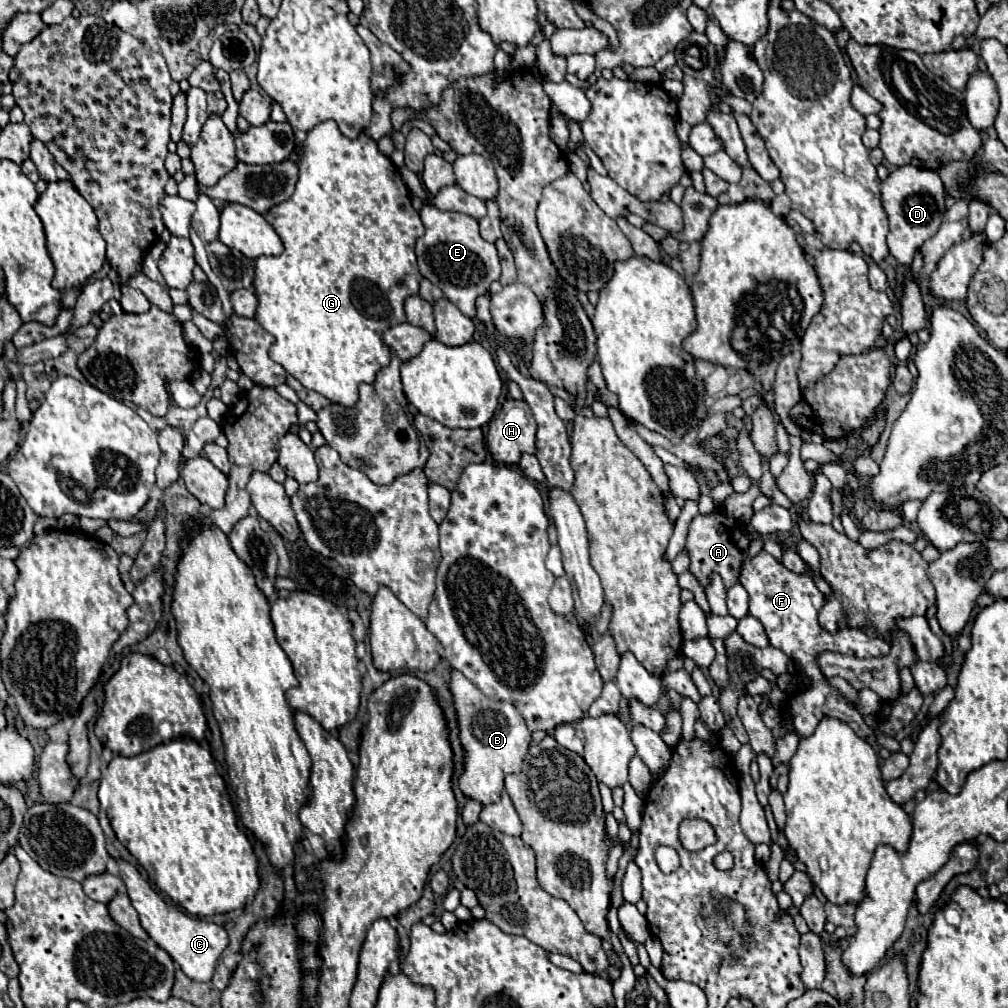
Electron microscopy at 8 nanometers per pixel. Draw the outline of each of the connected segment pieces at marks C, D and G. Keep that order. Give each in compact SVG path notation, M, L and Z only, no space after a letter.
M118 857L116 863L118 863L120 877L124 881L126 893L130 897L130 901L132 901L132 907L138 911L140 923L142 923L144 931L150 935L150 939L158 947L162 947L180 965L180 969L190 979L194 979L194 981L210 981L210 977L214 973L214 965L216 965L218 957L222 955L222 951L228 945L228 935L226 935L224 927L220 927L216 923L210 923L210 921L202 921L198 917L192 917L192 915L180 911L174 903L164 901L150 887L150 883L140 877L138 869L132 863L128 863L122 857Z
M914 165L896 167L886 181L882 181L882 205L888 213L890 233L888 233L888 247L890 253L908 267L914 259L916 249L930 239L946 213L946 191L940 175L934 169L920 169Z
M324 121L308 133L304 143L306 143L304 155L298 163L300 179L296 183L296 191L294 191L292 199L288 199L288 203L280 203L280 205L272 207L266 213L268 223L276 229L276 233L280 235L280 239L284 243L284 253L278 255L278 257L258 257L256 259L256 277L254 277L254 289L256 289L256 297L258 297L256 321L276 339L274 345L270 347L270 355L276 363L280 363L306 389L312 389L312 391L324 395L326 399L330 399L332 403L338 403L342 407L354 407L356 401L358 401L358 385L360 383L372 383L376 373L390 363L390 349L382 341L382 333L388 327L394 327L396 323L402 323L406 319L404 299L408 295L418 293L422 275L416 267L414 243L424 233L424 225L420 221L420 215L414 211L414 207L410 203L410 191L402 183L400 171L396 169L396 165L390 161L388 155L380 153L376 141L370 139L366 133L360 133L358 139L348 139L338 131L334 121Z

